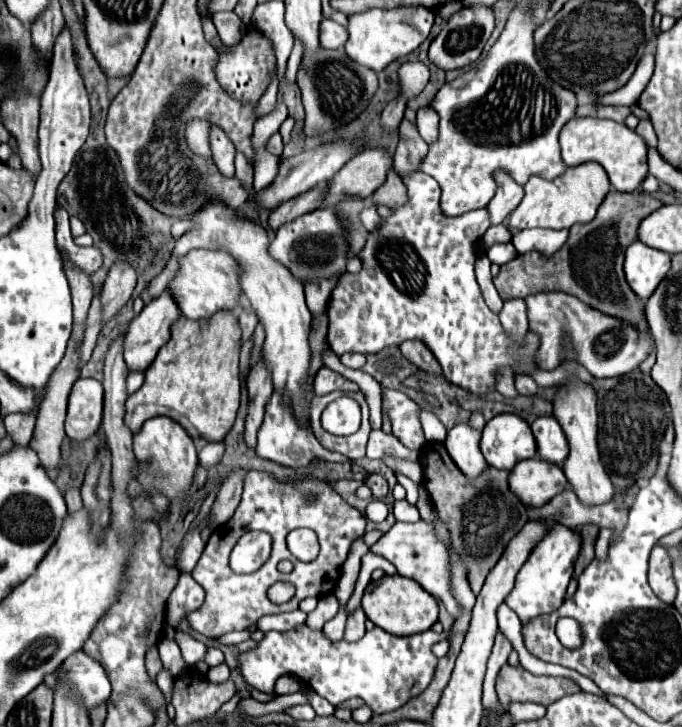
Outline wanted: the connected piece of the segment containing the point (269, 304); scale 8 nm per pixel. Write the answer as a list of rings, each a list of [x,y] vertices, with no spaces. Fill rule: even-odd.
[[[220,201],[206,203],[200,213],[196,211],[192,215],[194,227],[186,231],[176,241],[176,255],[186,255],[190,249],[210,249],[210,251],[228,251],[238,261],[240,267],[240,287],[244,295],[250,299],[258,319],[264,323],[266,329],[266,341],[264,341],[264,361],[272,369],[274,387],[282,389],[288,397],[288,403],[294,407],[296,413],[308,415],[308,405],[312,399],[312,391],[306,393],[302,399],[302,387],[300,383],[308,375],[310,367],[310,321],[312,315],[304,301],[304,289],[298,279],[292,279],[292,273],[272,259],[268,255],[268,233],[260,227],[260,223],[244,219],[238,215],[238,211],[228,209]]]

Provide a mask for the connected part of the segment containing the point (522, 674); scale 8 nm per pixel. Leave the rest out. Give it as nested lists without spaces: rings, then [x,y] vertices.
[[[506,663],[500,669],[496,691],[502,703],[502,709],[506,711],[512,701],[534,701],[548,707],[560,697],[580,691],[580,687],[574,681],[562,679],[562,677],[534,677],[522,665],[510,667]]]

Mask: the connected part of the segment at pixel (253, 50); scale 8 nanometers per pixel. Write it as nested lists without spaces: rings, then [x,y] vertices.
[[[248,29],[236,45],[230,45],[228,51],[218,53],[218,61],[214,67],[220,87],[232,99],[242,103],[256,103],[260,99],[260,95],[268,87],[268,79],[272,79],[274,69],[276,69],[276,55],[272,41],[266,35],[262,35],[258,29]]]

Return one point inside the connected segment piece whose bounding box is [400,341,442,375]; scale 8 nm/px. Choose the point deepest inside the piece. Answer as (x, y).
(414, 351)

